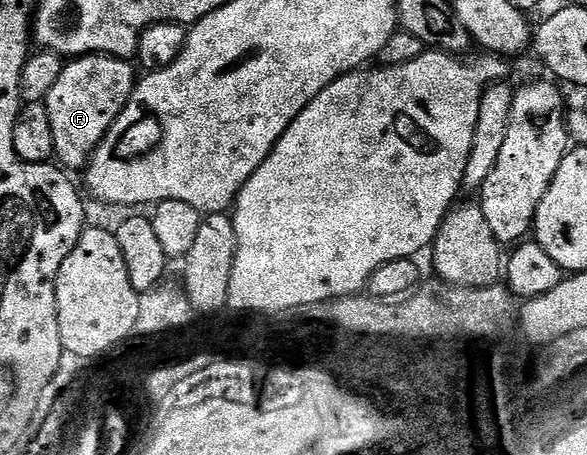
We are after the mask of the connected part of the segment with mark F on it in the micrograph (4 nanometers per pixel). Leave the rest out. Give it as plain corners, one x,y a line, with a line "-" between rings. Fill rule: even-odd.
83,55
71,58
63,66
56,85
52,85
52,93
44,100
48,121
52,121
54,159
63,168
85,168
90,154
129,101
136,82
134,71
136,67
131,60
117,59
114,55

